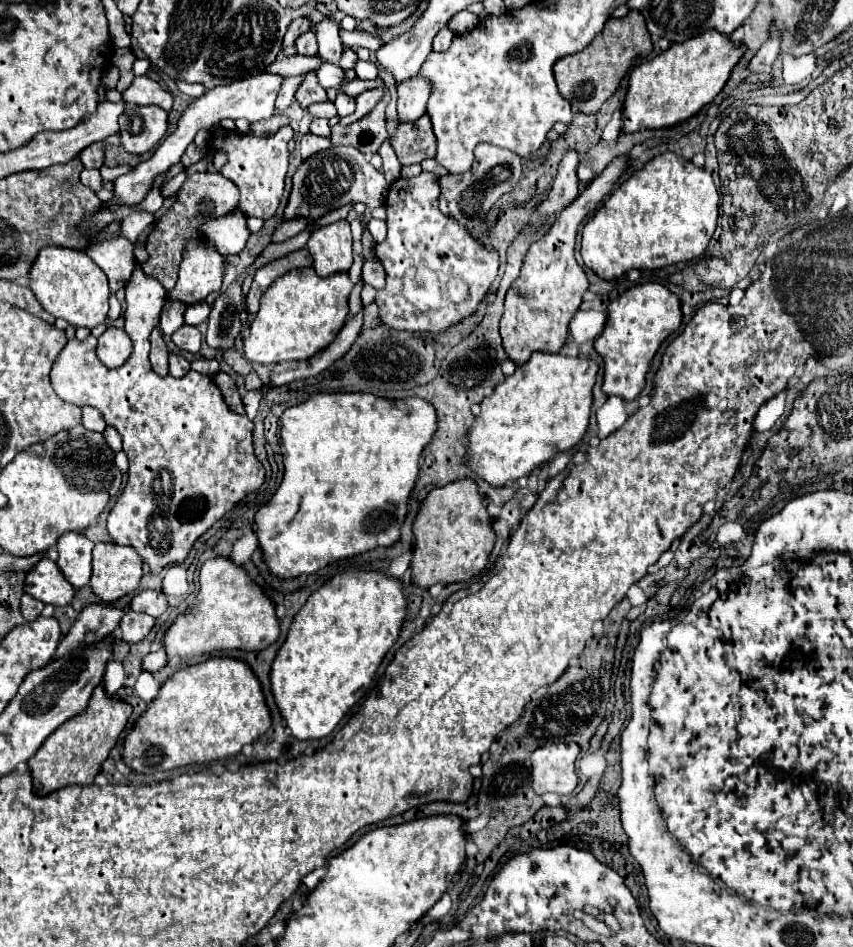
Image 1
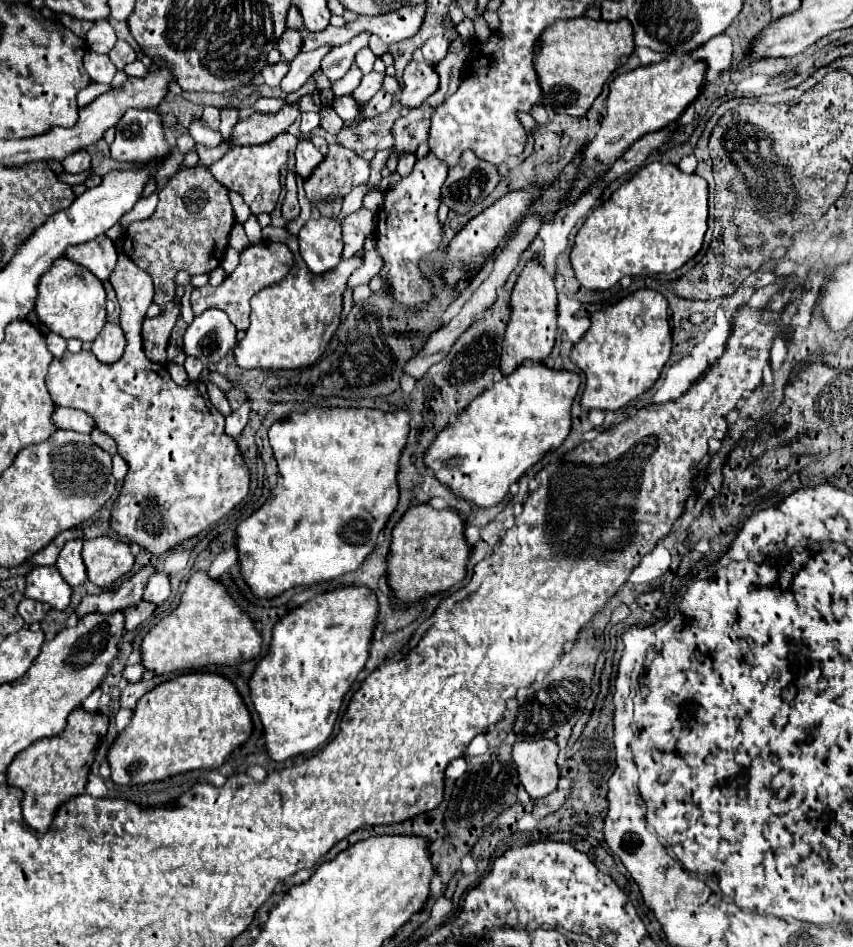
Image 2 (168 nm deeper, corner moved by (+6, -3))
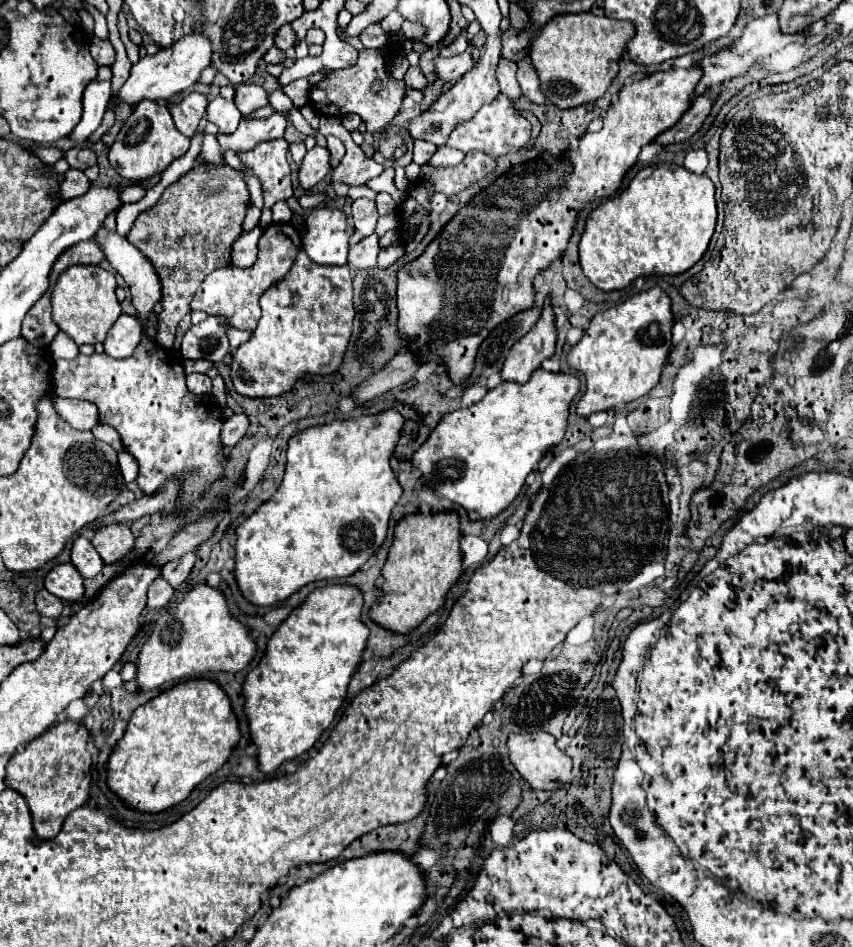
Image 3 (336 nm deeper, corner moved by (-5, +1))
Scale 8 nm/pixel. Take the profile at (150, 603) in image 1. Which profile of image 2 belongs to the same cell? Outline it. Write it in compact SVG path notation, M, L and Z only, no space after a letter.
M156 572L144 590L144 600L152 600L154 604L162 604L170 596L170 576L168 572Z

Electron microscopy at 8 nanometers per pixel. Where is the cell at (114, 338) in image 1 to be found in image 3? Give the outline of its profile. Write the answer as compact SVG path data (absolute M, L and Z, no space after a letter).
M121 314L105 338L105 354L111 358L127 358L141 342L141 324L135 316Z

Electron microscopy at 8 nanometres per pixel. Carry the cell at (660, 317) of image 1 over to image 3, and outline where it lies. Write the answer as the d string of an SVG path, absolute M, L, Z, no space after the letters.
M659 286L635 294L615 308L595 314L583 338L567 356L569 366L583 372L587 378L587 390L577 402L577 414L587 418L597 410L629 404L651 392L669 358L671 328L671 298Z

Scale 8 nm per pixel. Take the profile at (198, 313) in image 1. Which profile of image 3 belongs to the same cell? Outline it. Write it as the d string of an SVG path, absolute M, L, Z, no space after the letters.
M269 224L259 238L259 256L251 268L221 268L211 272L191 302L193 310L203 310L207 314L227 316L229 322L239 330L255 330L261 318L259 298L271 286L283 280L291 270L295 256L301 250L301 234L291 224Z

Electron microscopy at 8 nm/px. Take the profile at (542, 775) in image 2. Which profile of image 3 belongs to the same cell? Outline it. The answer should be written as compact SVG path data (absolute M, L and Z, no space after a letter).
M539 730L539 732L531 732L531 734L511 734L509 750L511 750L511 762L515 764L517 772L535 790L555 792L571 780L571 758L555 746L555 736L551 736L549 732Z

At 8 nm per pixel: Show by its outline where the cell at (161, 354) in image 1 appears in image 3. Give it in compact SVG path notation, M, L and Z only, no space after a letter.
M195 166L171 184L159 202L141 212L127 240L155 266L163 286L163 312L155 340L173 350L179 320L191 312L191 300L207 274L231 264L231 244L241 236L241 222L249 206L247 184L231 166Z

